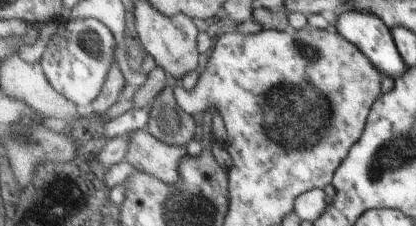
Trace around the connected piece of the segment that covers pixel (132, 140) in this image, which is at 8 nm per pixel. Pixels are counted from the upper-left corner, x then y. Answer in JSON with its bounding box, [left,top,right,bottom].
[124,129,187,185]

